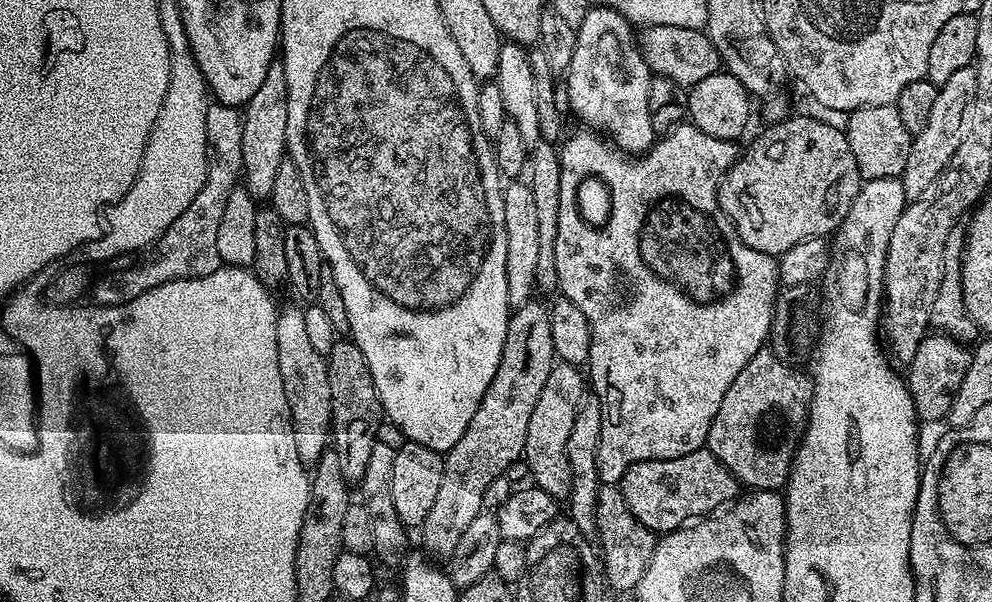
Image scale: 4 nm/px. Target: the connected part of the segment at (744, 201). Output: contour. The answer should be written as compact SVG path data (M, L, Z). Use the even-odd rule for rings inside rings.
M807 114L799 115L792 117L789 115L787 118L780 118L772 122L776 124L770 125L745 152L743 149L737 155L736 161L730 165L728 172L720 179L720 189L718 190L718 202L730 218L732 225L738 230L742 242L746 242L746 246L750 246L754 250L762 250L766 254L777 258L786 250L790 250L790 246L798 246L798 242L802 242L806 238L814 238L815 236L831 237L846 218L846 214L850 214L850 206L854 206L854 198L858 198L858 194L862 190L862 177L858 170L858 162L854 162L854 150L850 150L847 131L834 126L826 126Z

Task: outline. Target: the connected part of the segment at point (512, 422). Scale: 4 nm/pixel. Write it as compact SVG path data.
M533 298L509 315L498 370L462 438L458 438L444 456L442 487L438 489L438 499L422 525L423 551L437 561L451 559L470 522L485 511L486 486L490 486L494 478L505 475L509 471L507 468L524 455L530 414L534 414L538 394L542 394L542 386L546 386L546 378L550 378L550 370L558 360L548 309L547 303Z

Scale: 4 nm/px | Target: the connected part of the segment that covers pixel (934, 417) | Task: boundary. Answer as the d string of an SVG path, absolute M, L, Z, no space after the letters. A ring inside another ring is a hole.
M943 334L925 336L914 358L906 366L906 383L908 393L916 407L917 421L936 424L947 417L954 394L958 386L962 386L962 378L966 378L966 370L970 370L971 351L954 338Z

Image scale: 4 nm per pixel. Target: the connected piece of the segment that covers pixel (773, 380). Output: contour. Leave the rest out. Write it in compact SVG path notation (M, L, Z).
M761 350L730 382L730 390L726 390L726 398L722 398L718 414L714 414L706 447L748 490L774 492L787 485L796 447L808 423L808 407L812 405L811 375L796 368L775 352Z

